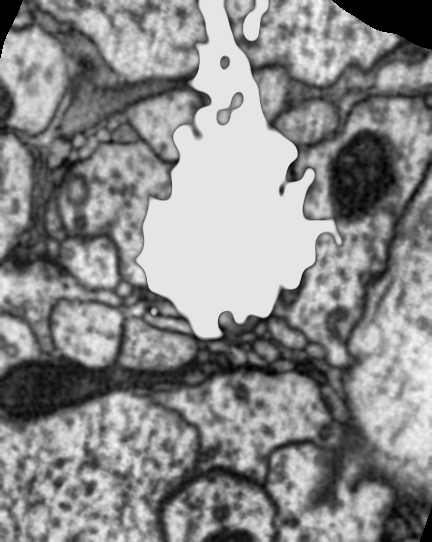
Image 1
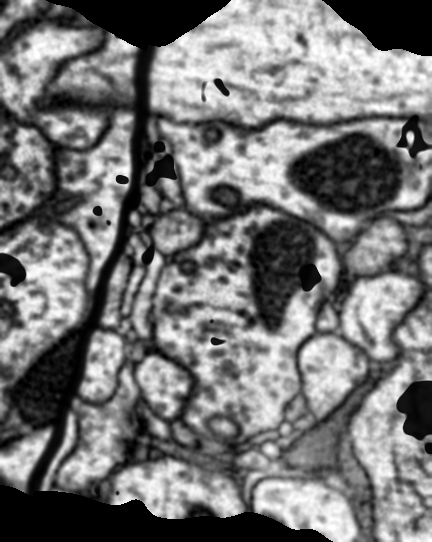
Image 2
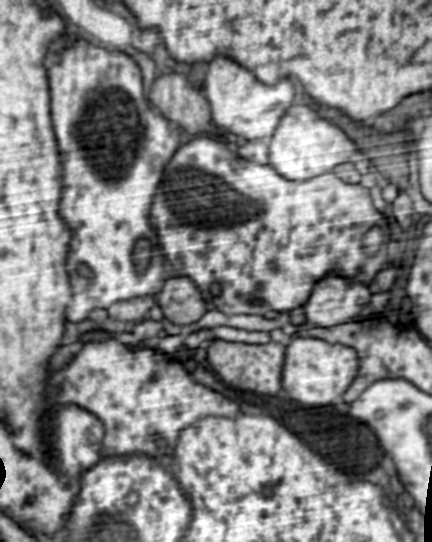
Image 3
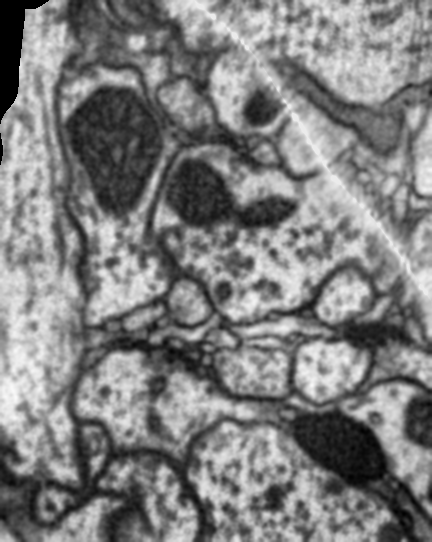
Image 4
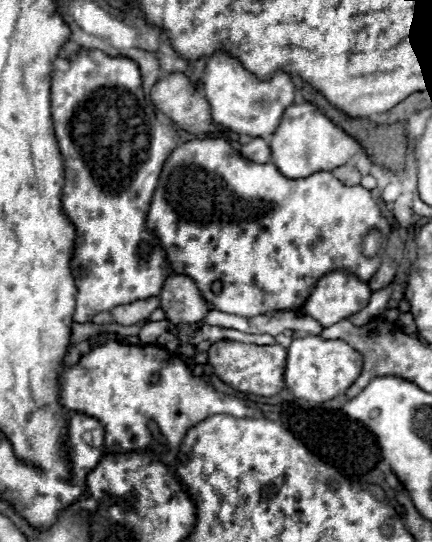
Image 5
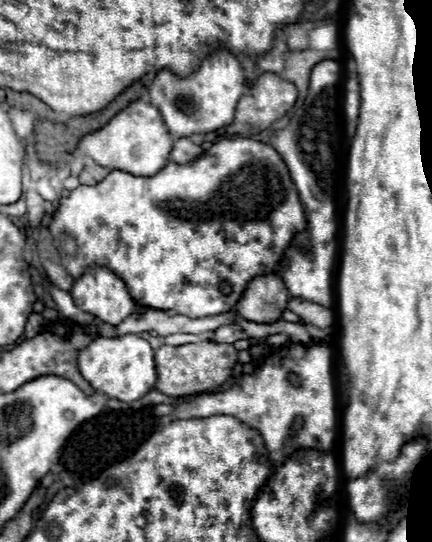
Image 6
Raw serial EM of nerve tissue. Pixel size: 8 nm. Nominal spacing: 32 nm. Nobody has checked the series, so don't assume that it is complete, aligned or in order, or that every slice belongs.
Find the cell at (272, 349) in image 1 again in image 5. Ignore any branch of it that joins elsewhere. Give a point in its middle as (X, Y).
(149, 334)

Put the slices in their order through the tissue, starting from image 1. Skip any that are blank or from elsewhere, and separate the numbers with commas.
1, 3, 2, 5, 6, 4

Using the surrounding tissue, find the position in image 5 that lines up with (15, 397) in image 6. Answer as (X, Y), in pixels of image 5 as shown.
(425, 397)

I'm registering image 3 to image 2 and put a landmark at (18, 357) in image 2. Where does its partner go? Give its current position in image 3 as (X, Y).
(316, 475)

